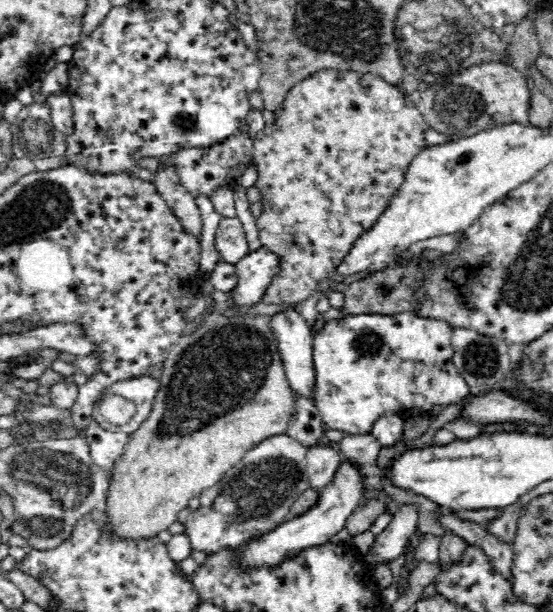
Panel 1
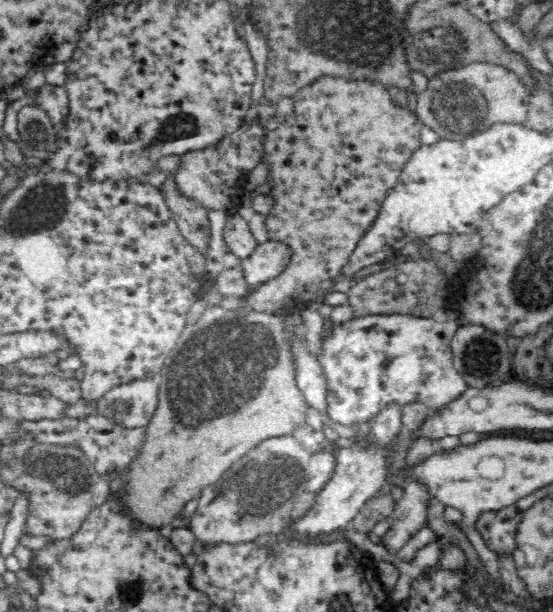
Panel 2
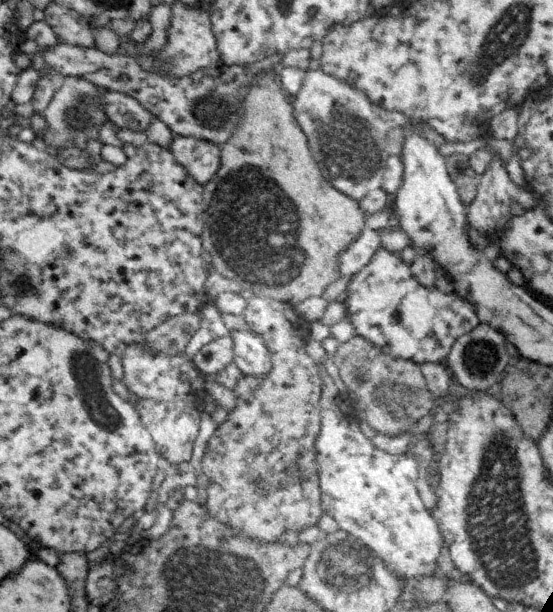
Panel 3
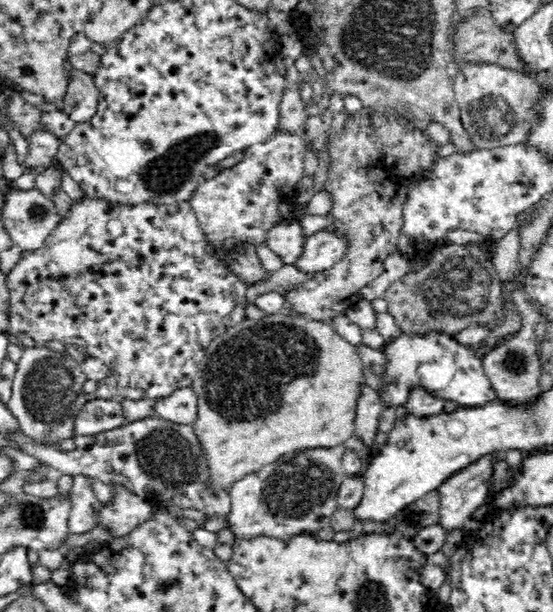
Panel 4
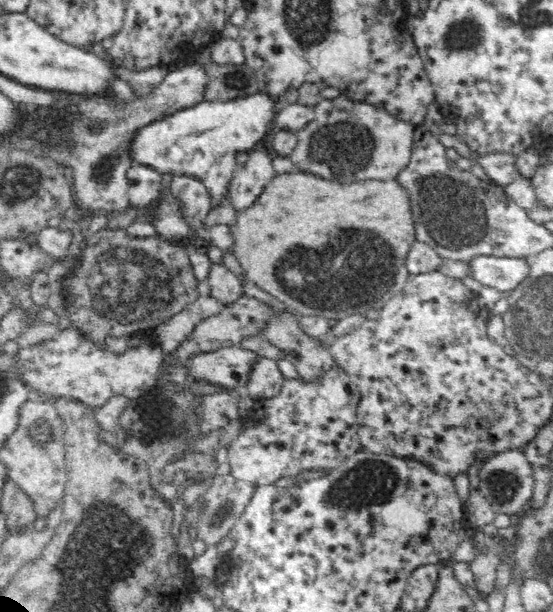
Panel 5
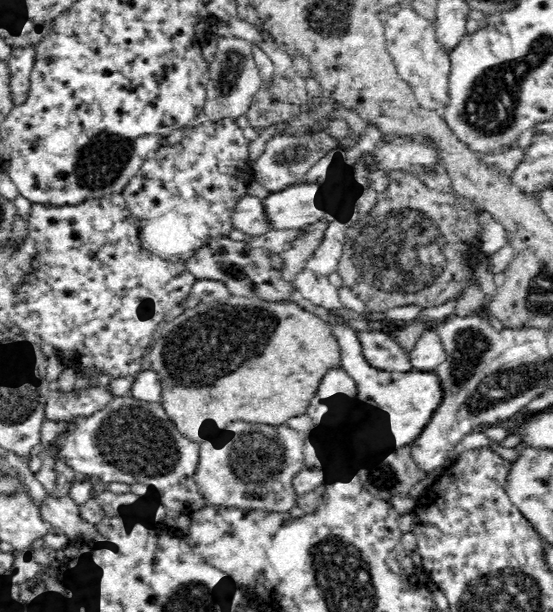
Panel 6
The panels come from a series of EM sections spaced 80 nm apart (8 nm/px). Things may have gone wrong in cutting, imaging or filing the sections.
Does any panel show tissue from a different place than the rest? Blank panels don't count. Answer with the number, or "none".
none

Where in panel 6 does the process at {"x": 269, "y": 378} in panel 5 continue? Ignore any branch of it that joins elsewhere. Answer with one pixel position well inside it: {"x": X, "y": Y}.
{"x": 250, "y": 217}

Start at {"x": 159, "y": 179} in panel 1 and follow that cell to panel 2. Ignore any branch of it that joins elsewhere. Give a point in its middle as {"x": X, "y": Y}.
{"x": 194, "y": 226}

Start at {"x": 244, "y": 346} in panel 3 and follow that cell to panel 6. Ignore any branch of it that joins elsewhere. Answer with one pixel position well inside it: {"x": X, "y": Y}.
{"x": 302, "y": 204}

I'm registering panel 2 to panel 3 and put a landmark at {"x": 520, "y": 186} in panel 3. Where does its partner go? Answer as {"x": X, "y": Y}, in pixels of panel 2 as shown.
{"x": 436, "y": 526}

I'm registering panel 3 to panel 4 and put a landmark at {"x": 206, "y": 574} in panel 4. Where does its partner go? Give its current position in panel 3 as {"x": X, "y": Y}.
{"x": 306, "y": 29}

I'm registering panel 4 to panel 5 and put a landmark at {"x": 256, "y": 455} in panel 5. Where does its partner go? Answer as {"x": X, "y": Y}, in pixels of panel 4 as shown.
{"x": 281, "y": 166}

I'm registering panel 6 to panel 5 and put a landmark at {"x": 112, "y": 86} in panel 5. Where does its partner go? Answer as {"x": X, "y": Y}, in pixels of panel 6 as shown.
{"x": 492, "y": 430}

